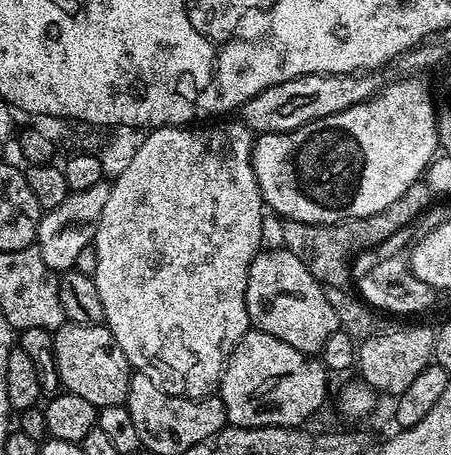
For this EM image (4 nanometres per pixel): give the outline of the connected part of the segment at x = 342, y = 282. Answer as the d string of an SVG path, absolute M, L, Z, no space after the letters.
M426 182L415 183L389 209L373 213L373 217L343 219L339 223L292 223L284 222L282 246L287 248L301 261L309 273L323 287L347 287L347 262L358 251L367 251L370 247L379 247L387 243L402 227L407 227L433 200L433 192Z

